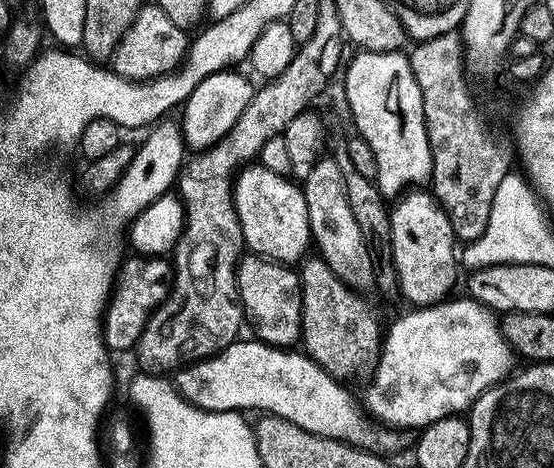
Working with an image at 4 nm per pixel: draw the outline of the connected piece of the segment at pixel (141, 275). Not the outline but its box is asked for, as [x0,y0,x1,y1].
[102,256,174,351]

